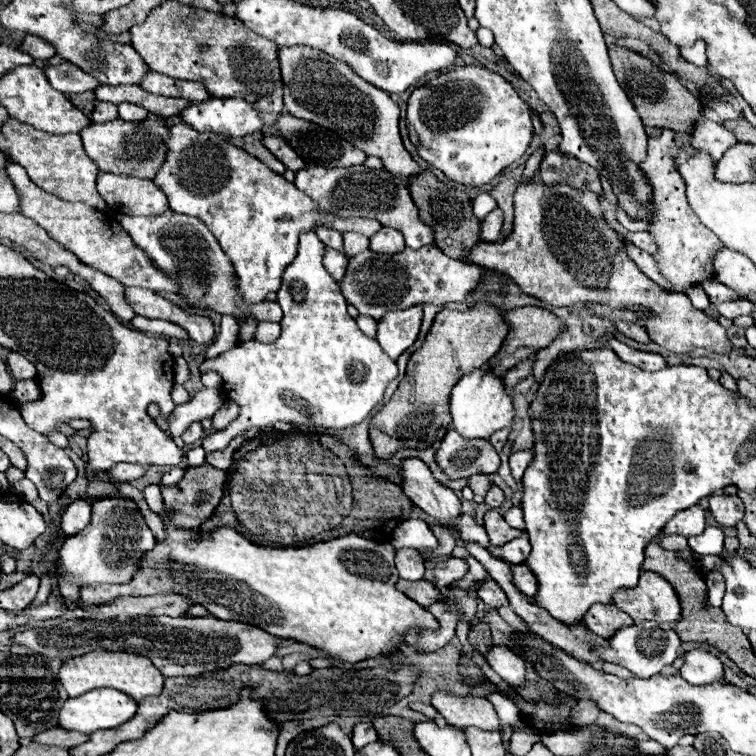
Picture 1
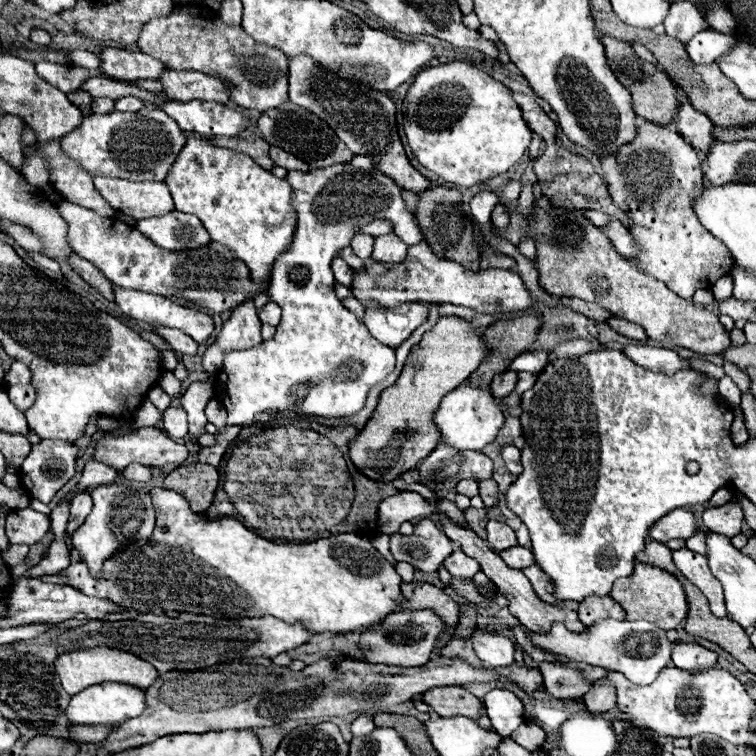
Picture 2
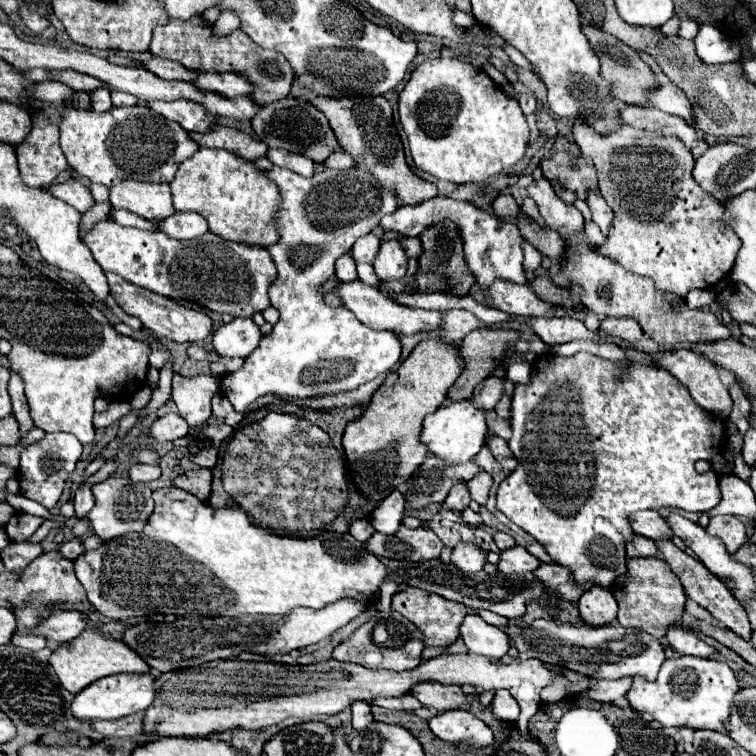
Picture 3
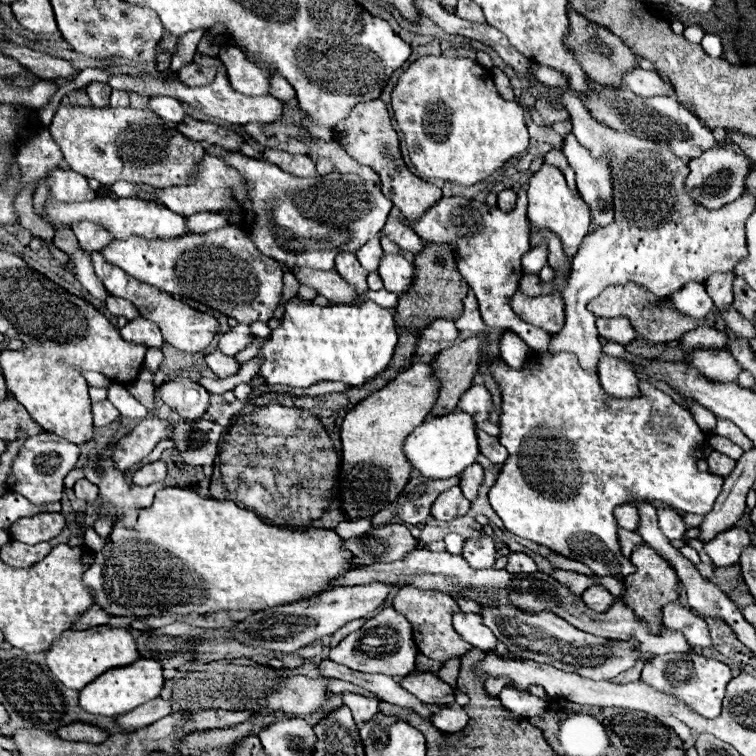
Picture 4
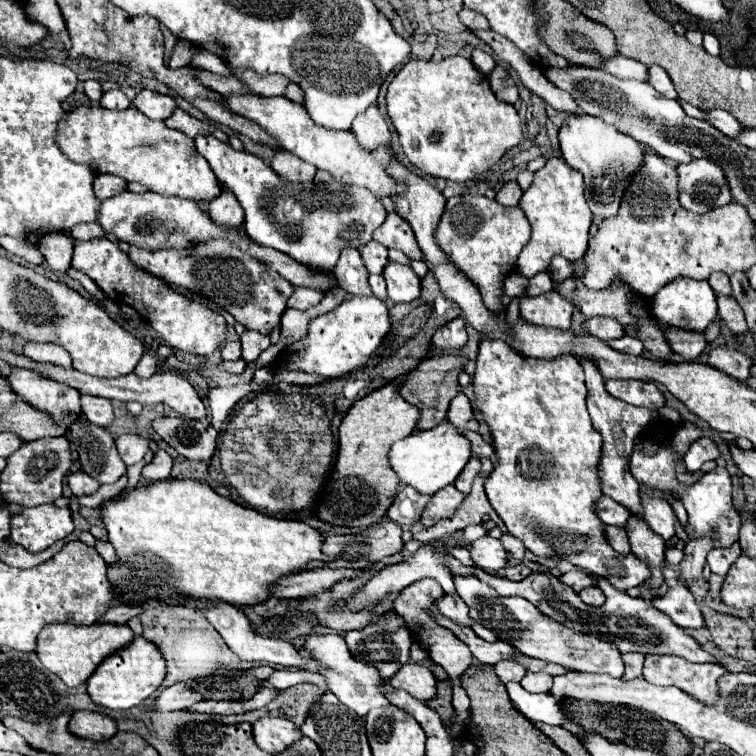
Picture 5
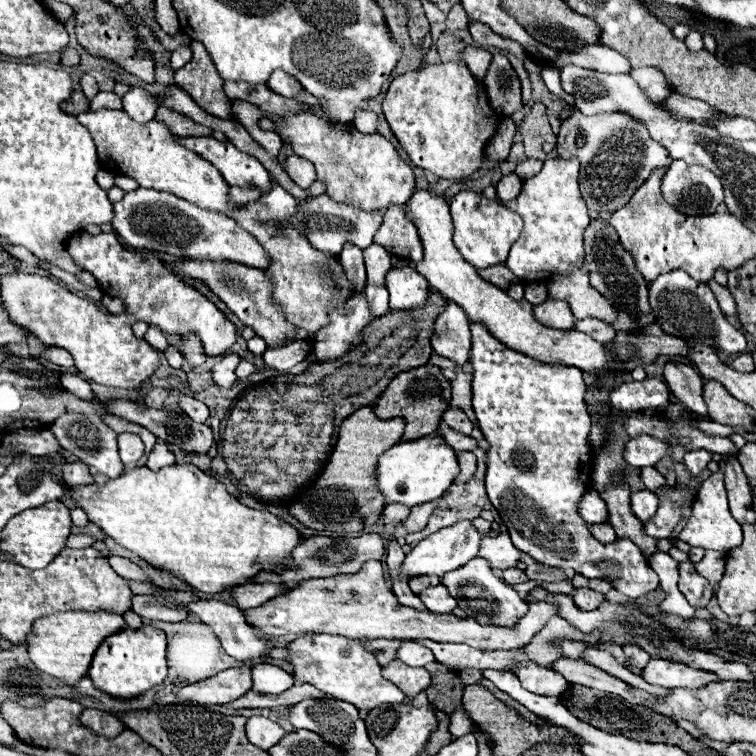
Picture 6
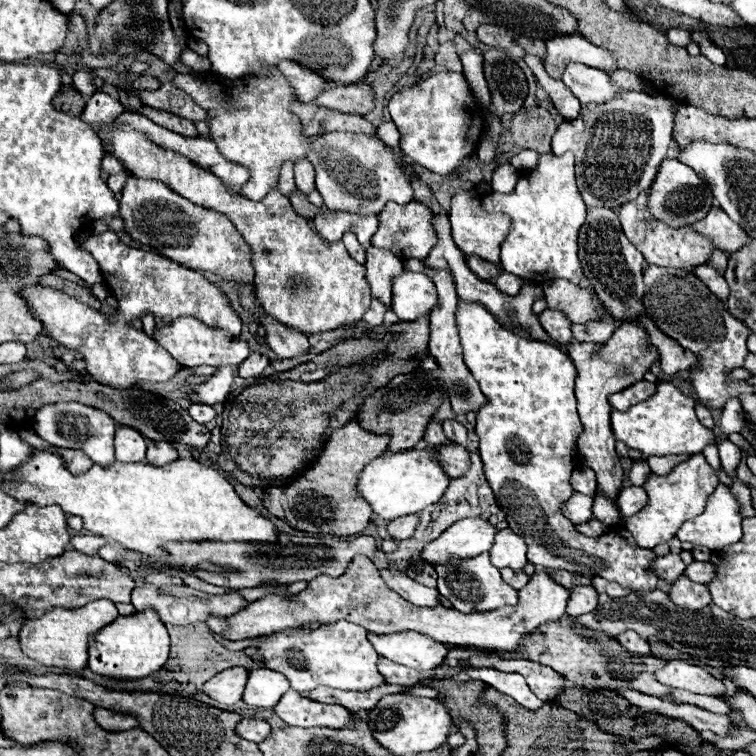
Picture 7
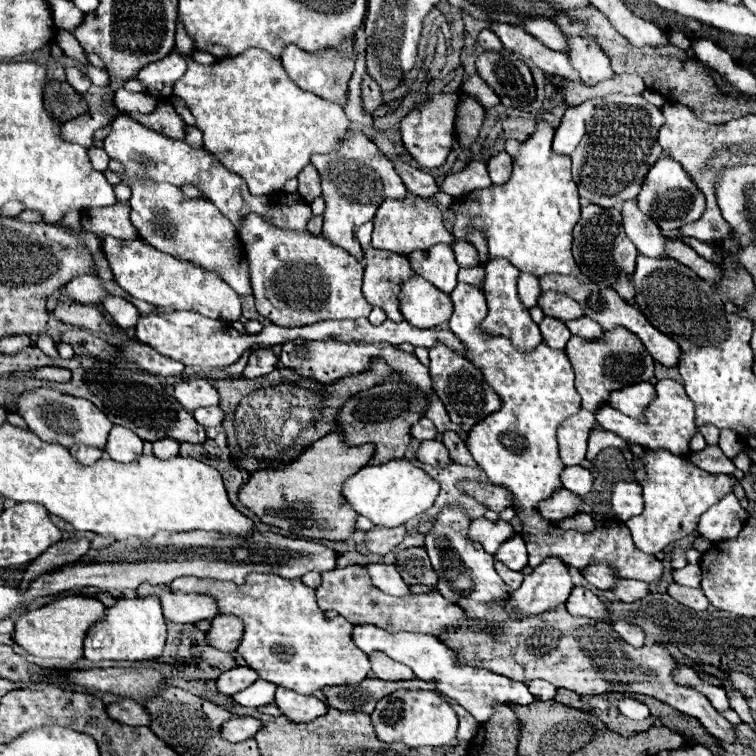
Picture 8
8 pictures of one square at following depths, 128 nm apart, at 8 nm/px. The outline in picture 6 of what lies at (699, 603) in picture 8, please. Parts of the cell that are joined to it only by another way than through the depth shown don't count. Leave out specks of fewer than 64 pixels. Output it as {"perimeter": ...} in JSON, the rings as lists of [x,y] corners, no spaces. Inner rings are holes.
{"perimeter":[[[690,558],[684,560],[684,562],[680,562],[678,564],[678,570],[680,570],[680,582],[678,582],[680,592],[686,596],[686,600],[692,606],[704,608],[710,602],[712,594],[714,594],[710,582],[696,572],[694,562]]]}

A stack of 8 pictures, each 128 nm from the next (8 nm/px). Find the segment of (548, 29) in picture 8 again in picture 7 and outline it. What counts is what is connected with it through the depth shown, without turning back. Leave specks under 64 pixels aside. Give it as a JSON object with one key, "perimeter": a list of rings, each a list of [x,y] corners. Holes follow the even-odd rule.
{"perimeter":[[[558,36],[558,38],[552,38],[546,42],[544,66],[546,66],[546,72],[554,80],[562,78],[562,72],[570,62],[588,64],[588,66],[600,68],[608,74],[618,70],[614,56],[606,48],[600,48],[600,46],[584,40],[582,36]]]}

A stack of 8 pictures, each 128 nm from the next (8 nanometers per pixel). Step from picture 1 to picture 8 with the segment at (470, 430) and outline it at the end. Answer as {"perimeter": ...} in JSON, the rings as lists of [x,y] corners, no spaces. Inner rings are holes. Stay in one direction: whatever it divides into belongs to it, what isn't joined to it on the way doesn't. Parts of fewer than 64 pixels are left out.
{"perimeter":[[[406,458],[390,460],[378,466],[364,466],[344,482],[344,496],[348,504],[352,504],[352,508],[356,508],[360,516],[370,518],[376,526],[388,528],[400,526],[412,520],[412,516],[426,512],[438,498],[438,492],[440,492],[438,480],[430,478],[422,468],[414,466]]]}

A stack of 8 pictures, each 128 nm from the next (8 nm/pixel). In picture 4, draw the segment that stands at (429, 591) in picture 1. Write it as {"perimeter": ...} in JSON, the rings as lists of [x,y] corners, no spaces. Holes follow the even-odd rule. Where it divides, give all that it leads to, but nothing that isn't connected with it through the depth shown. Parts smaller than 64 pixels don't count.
{"perimeter":[[[400,588],[400,592],[394,598],[394,610],[408,618],[414,630],[414,640],[422,654],[426,654],[432,660],[444,662],[452,656],[464,656],[470,650],[470,644],[460,640],[456,630],[452,628],[452,616],[460,612],[456,600],[446,596],[444,592],[420,592],[418,588]]]}

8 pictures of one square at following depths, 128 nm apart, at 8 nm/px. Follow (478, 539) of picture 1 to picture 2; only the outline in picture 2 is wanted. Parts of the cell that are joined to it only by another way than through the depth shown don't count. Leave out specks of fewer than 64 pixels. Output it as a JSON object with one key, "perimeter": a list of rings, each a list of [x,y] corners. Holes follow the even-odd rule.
{"perimeter":[[[398,492],[396,496],[382,500],[378,508],[378,520],[380,520],[380,530],[384,534],[394,534],[402,522],[412,520],[416,516],[428,516],[442,512],[452,516],[454,521],[466,524],[467,518],[462,511],[458,510],[454,500],[443,499],[438,504],[428,504],[420,494],[416,492]]]}

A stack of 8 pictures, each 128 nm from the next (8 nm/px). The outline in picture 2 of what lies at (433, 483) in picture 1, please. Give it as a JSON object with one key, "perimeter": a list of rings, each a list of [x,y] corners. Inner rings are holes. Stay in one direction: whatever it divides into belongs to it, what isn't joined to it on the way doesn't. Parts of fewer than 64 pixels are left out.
{"perimeter":[[[436,512],[436,518],[440,520],[440,524],[442,524],[442,528],[444,528],[444,534],[446,534],[450,540],[458,542],[460,550],[462,550],[466,556],[478,560],[480,570],[496,584],[498,592],[508,600],[508,610],[522,622],[522,626],[526,626],[526,628],[532,630],[532,632],[540,632],[540,634],[548,632],[548,630],[552,628],[552,624],[564,624],[570,632],[584,632],[584,630],[586,630],[586,626],[578,620],[576,610],[570,610],[570,608],[564,608],[564,606],[558,608],[558,606],[552,606],[552,604],[544,604],[544,602],[532,592],[532,586],[528,584],[528,578],[526,578],[520,570],[508,568],[508,566],[504,564],[504,560],[500,560],[500,556],[494,554],[494,552],[488,548],[488,542],[486,542],[486,540],[478,538],[472,530],[468,530],[468,528],[464,528],[464,526],[458,526],[454,520],[450,520],[450,518],[448,518],[446,514],[442,514],[442,512]]]}

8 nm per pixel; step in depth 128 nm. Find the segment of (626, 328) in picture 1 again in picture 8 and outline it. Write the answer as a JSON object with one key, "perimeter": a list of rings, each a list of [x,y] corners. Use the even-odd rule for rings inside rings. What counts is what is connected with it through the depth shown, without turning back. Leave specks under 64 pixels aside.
{"perimeter":[[[580,318],[580,320],[570,320],[566,322],[566,326],[570,328],[570,332],[574,336],[582,336],[582,338],[588,338],[588,340],[594,340],[594,338],[600,338],[604,334],[604,330],[600,328],[600,324],[596,324],[594,320],[588,320],[588,318]]]}

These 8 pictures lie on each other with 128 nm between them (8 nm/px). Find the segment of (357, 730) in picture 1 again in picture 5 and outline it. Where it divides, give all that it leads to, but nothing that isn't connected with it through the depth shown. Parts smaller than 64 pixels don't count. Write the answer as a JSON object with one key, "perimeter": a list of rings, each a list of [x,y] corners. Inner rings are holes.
{"perimeter":[[[338,634],[308,636],[308,640],[304,642],[304,648],[312,652],[314,660],[328,666],[328,672],[324,672],[324,676],[328,680],[330,692],[336,694],[338,700],[342,704],[346,704],[350,710],[354,710],[358,716],[366,716],[374,708],[388,706],[388,700],[380,692],[380,688],[376,688],[376,684],[380,684],[380,680],[384,680],[384,678],[378,676],[376,668],[370,668],[368,664],[360,664],[358,660],[352,660],[352,656],[348,652],[348,646],[344,644],[342,636],[338,636]]]}

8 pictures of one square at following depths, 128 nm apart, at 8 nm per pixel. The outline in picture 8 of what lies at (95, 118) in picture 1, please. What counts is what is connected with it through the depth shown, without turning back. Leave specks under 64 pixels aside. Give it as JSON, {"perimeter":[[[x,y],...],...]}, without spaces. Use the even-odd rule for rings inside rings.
{"perimeter":[[[66,68],[66,78],[68,78],[68,84],[76,92],[80,92],[80,94],[86,94],[88,88],[92,86],[90,80],[88,80],[88,76],[82,70],[78,70],[78,68]]]}

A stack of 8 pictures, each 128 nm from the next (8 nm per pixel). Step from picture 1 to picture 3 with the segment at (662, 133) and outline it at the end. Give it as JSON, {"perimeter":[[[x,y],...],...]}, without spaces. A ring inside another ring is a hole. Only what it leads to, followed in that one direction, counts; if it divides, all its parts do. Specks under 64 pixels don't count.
{"perimeter":[[[574,124],[574,138],[582,156],[592,158],[600,180],[600,194],[616,214],[606,242],[598,244],[604,256],[612,256],[628,272],[652,278],[662,292],[672,292],[682,298],[694,288],[712,288],[732,270],[740,240],[732,232],[720,232],[718,220],[724,208],[692,178],[694,156],[682,140],[676,136],[660,136],[654,130],[636,130],[628,124],[622,124],[622,128],[608,136],[592,132],[588,124]]]}

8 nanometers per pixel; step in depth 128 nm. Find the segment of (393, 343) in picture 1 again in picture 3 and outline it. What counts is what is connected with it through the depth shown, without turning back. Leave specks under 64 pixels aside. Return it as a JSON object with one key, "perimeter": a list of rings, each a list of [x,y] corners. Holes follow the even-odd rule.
{"perimeter":[[[360,280],[352,282],[352,284],[344,284],[340,282],[338,288],[334,290],[342,300],[344,306],[354,312],[358,316],[360,322],[364,322],[368,328],[372,330],[388,330],[394,332],[396,336],[410,336],[416,332],[424,332],[424,330],[434,330],[438,326],[442,326],[442,314],[434,312],[434,310],[422,310],[422,308],[410,308],[404,304],[398,304],[394,300],[390,300],[384,292],[380,292],[378,288],[372,288]]]}

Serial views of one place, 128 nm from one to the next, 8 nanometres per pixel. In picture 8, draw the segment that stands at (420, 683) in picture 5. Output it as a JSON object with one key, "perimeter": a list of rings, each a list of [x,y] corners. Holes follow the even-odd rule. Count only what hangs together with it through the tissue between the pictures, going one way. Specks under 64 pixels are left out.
{"perimeter":[[[372,652],[370,662],[372,662],[374,676],[380,680],[412,680],[412,678],[416,678],[408,666],[404,666],[400,662],[392,662],[382,652]]]}

